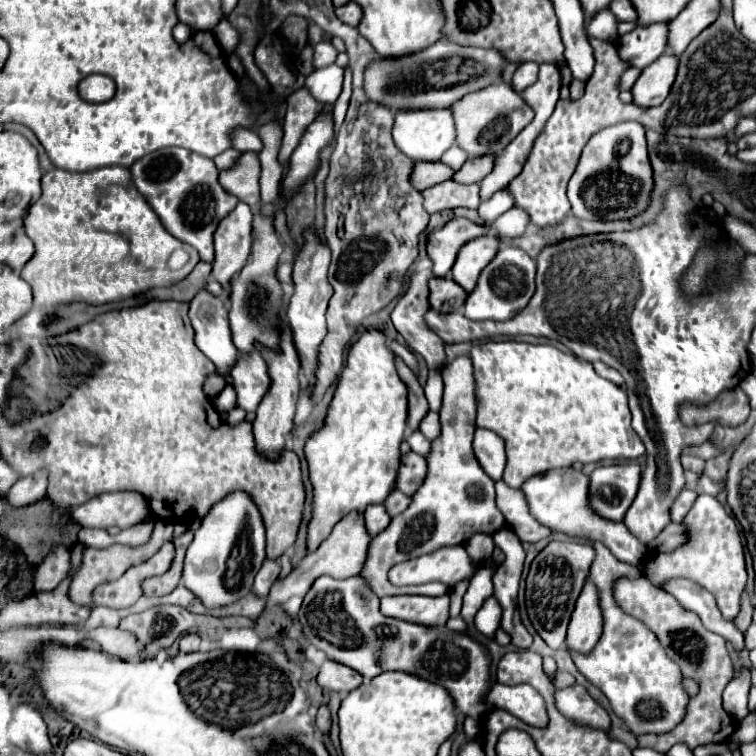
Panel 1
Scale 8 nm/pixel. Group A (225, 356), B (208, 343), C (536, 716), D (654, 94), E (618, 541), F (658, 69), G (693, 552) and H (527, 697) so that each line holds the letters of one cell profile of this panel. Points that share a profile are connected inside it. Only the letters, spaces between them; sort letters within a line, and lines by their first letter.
A B
C H
D F
E
G

